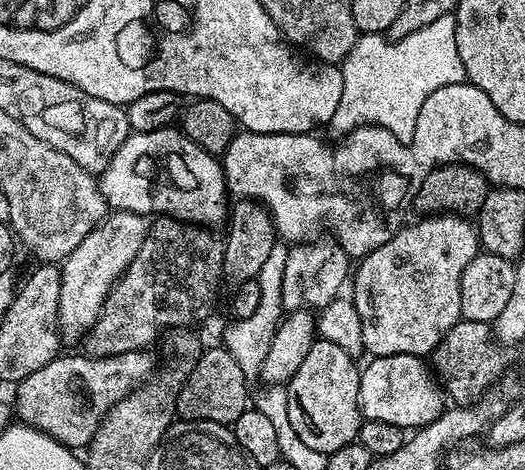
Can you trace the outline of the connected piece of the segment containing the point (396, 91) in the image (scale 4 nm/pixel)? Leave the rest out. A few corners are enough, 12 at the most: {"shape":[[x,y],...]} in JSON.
{"shape":[[431,25],[360,34],[340,67],[331,129],[411,143],[426,96],[458,83],[455,41]]}

